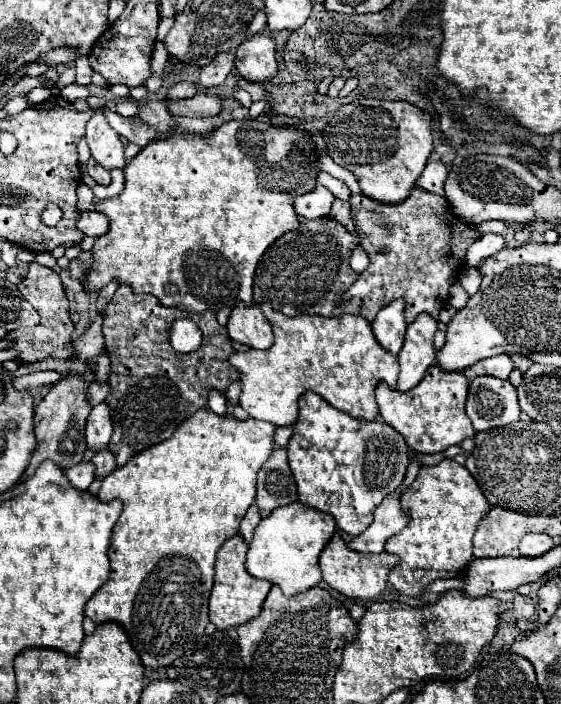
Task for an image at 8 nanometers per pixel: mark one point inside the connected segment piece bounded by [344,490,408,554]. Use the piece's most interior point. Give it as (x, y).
(389, 518)

